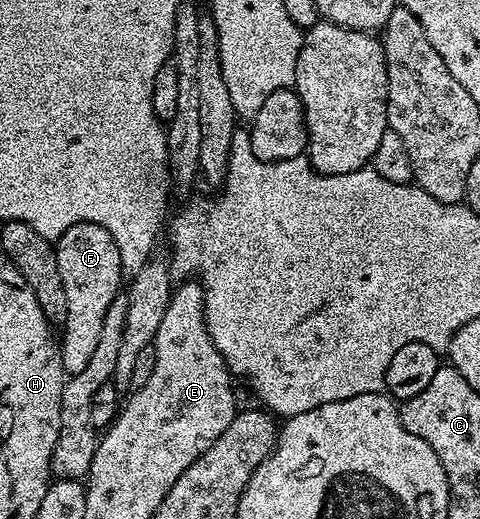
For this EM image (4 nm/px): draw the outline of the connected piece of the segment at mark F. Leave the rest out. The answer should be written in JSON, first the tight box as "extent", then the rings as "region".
{"extent":[54,223,124,376],"region":[[[80,223],[67,228],[54,243],[58,275],[66,296],[66,319],[60,327],[60,358],[67,376],[78,374],[90,363],[101,337],[102,323],[113,299],[119,296],[124,278],[121,252],[104,227]]]}

